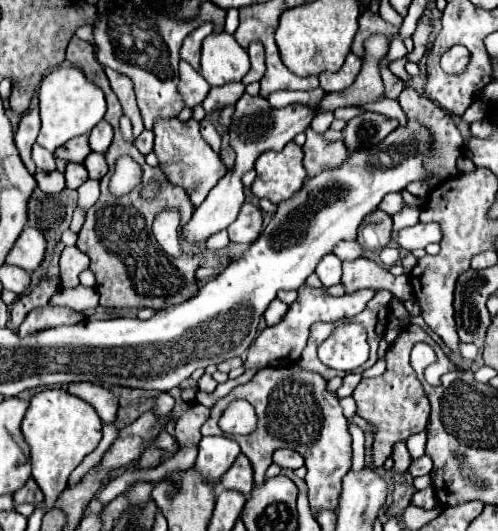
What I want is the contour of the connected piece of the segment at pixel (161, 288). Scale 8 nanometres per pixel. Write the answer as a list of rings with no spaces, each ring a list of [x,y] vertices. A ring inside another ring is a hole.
[[[78,37],[70,39],[70,45],[66,49],[66,59],[80,67],[84,71],[84,75],[98,85],[108,101],[108,111],[104,115],[104,119],[114,127],[114,139],[110,149],[106,151],[106,161],[110,171],[100,179],[100,199],[96,201],[96,205],[88,211],[86,223],[82,227],[82,231],[78,233],[78,241],[76,247],[84,253],[88,253],[90,257],[90,269],[96,275],[96,289],[100,293],[100,305],[102,307],[148,307],[154,311],[162,311],[164,307],[170,305],[178,305],[186,299],[192,299],[198,293],[198,279],[196,279],[196,269],[202,265],[204,251],[206,251],[206,243],[200,245],[184,245],[182,247],[182,255],[180,259],[170,259],[170,255],[166,255],[162,251],[162,247],[158,247],[158,241],[152,235],[152,221],[154,215],[168,209],[168,205],[178,205],[184,207],[182,213],[188,213],[186,209],[194,205],[190,203],[186,191],[182,191],[182,187],[172,185],[166,177],[164,171],[160,167],[150,167],[144,161],[144,155],[136,149],[134,143],[124,141],[122,131],[120,131],[120,117],[122,117],[122,107],[118,97],[114,95],[114,91],[108,85],[108,79],[102,71],[102,65],[96,61],[94,57],[94,47]],[[130,155],[140,167],[142,167],[142,179],[162,179],[162,193],[154,199],[154,201],[142,201],[138,199],[138,191],[132,191],[128,195],[116,197],[110,195],[110,177],[114,175],[114,167],[116,167],[116,159]]]

